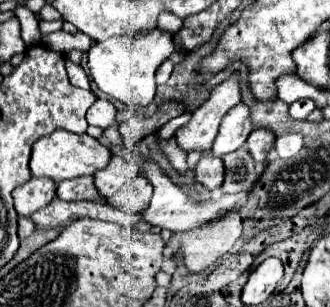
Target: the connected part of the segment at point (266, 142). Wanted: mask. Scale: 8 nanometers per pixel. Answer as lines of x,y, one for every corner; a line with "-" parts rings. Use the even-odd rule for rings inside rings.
254,129
246,141
246,149
256,163
264,163
268,151
274,147
274,133
268,129

